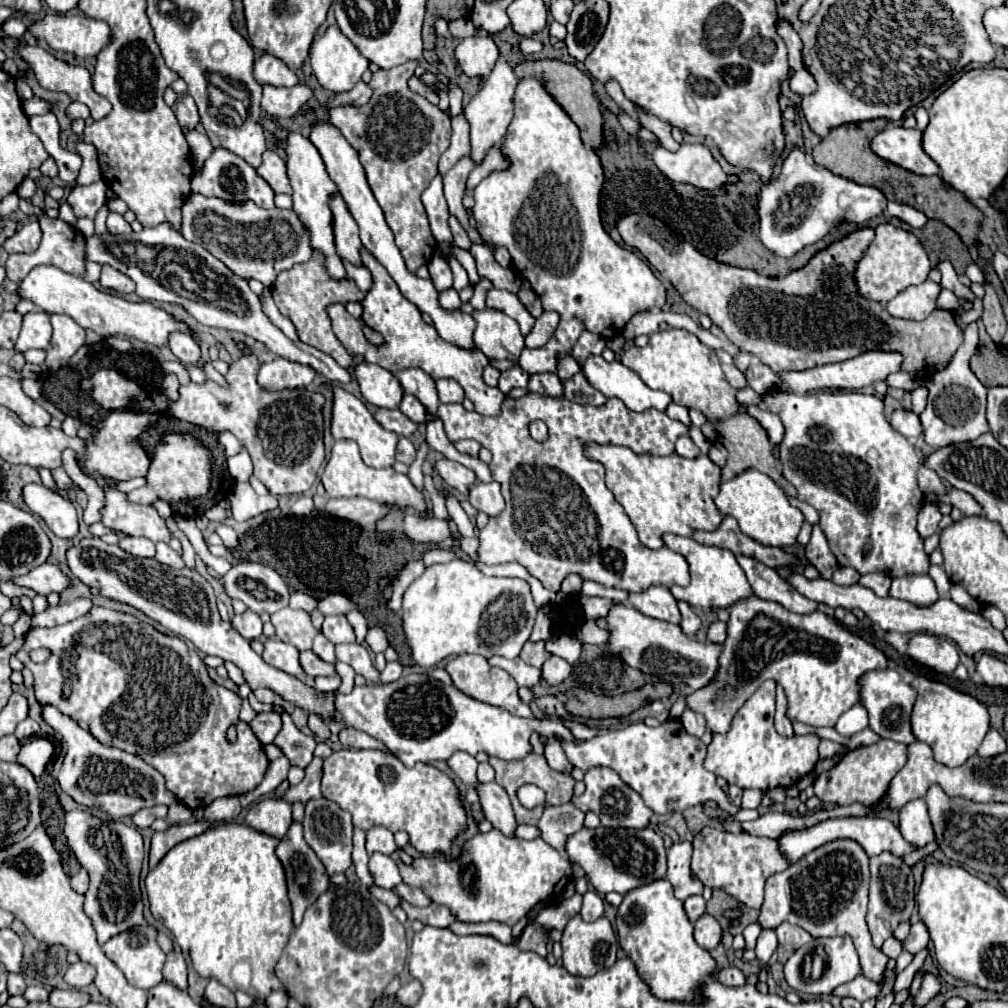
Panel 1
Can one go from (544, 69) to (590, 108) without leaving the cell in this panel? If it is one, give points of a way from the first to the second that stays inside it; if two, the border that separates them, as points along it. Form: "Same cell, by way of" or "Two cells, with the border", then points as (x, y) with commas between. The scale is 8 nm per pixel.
Same cell, by way of (566, 86)

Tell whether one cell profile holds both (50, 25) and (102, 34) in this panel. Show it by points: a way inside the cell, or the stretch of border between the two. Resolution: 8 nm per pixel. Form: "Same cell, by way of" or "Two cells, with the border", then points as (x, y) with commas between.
Same cell, by way of (82, 41)

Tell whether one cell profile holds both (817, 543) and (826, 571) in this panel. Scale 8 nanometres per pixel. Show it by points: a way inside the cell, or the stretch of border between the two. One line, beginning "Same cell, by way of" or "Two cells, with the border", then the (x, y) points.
Same cell, by way of (813, 560)

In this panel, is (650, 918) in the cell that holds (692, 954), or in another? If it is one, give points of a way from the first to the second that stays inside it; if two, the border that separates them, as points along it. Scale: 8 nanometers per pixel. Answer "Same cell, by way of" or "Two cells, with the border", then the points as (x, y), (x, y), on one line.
Same cell, by way of (668, 942)

